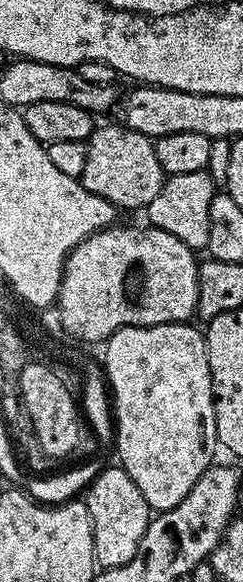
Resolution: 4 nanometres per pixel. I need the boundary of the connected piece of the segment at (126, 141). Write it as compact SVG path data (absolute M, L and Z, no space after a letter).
M113 122L95 127L90 139L86 141L86 157L81 182L84 190L92 190L92 194L100 194L108 202L112 202L119 210L125 208L145 208L160 194L160 186L166 181L166 171L160 166L160 158L156 158L154 140L131 128L125 128L121 122Z

